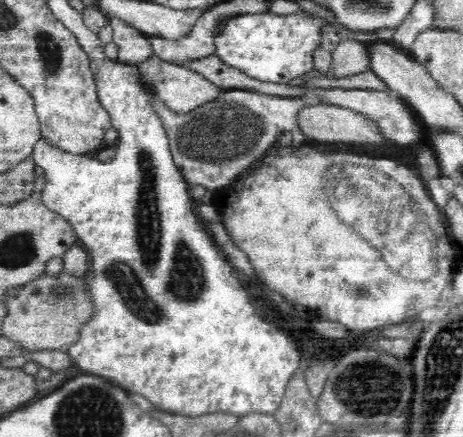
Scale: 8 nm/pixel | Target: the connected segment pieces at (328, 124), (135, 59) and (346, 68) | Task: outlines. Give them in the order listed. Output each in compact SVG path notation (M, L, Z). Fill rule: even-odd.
M314 103L306 105L296 114L298 128L301 134L307 136L307 141L318 143L356 143L378 145L384 137L370 121L366 121L364 115L357 114L356 111L340 108L330 103Z
M109 14L108 19L110 19L107 21L113 29L113 43L119 49L117 63L138 65L153 56L149 36L144 35L138 29L134 29L127 22L120 21L120 18L112 17L111 14Z
M346 39L339 42L336 47L331 53L332 66L328 66L326 72L320 72L314 68L314 70L304 72L298 78L289 80L287 84L301 86L303 82L312 77L344 78L371 70L369 50L365 43Z

